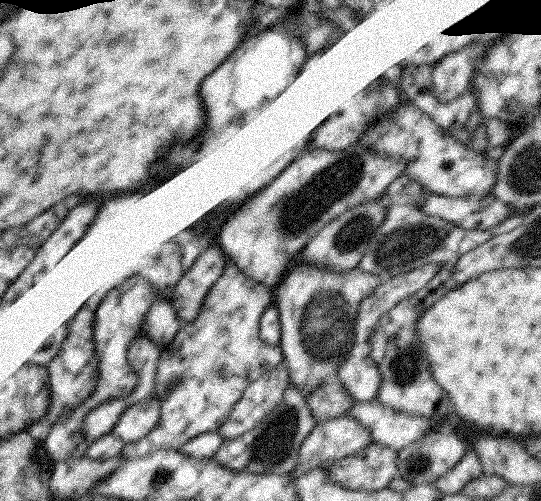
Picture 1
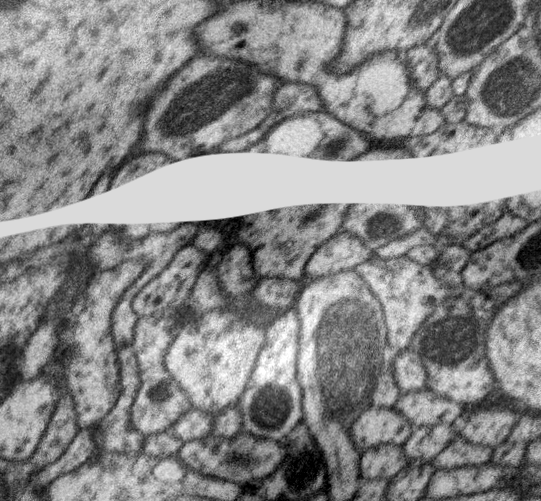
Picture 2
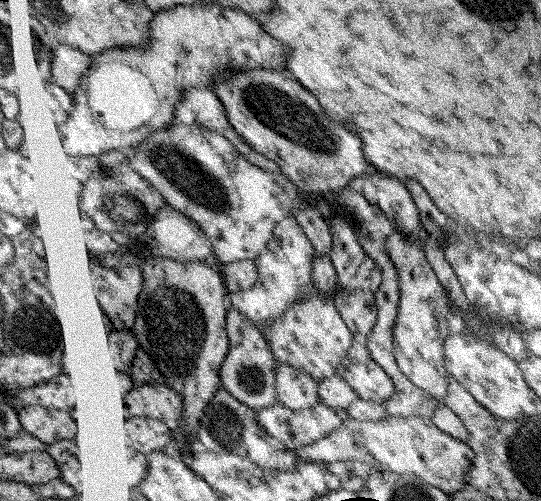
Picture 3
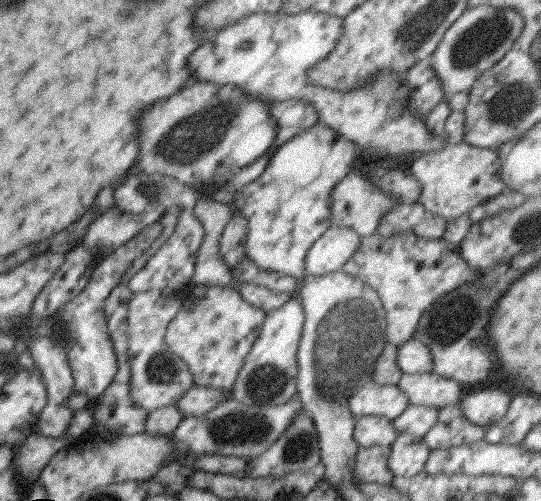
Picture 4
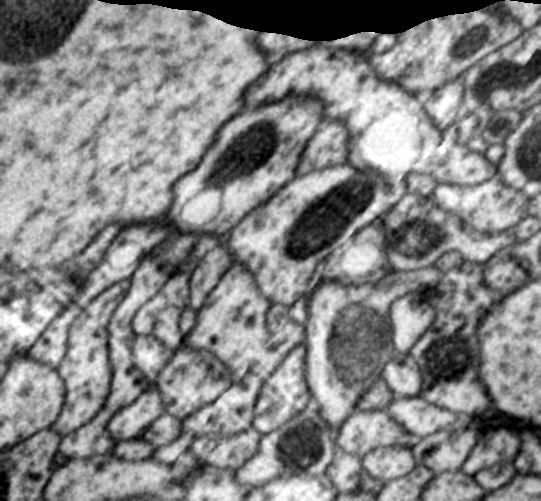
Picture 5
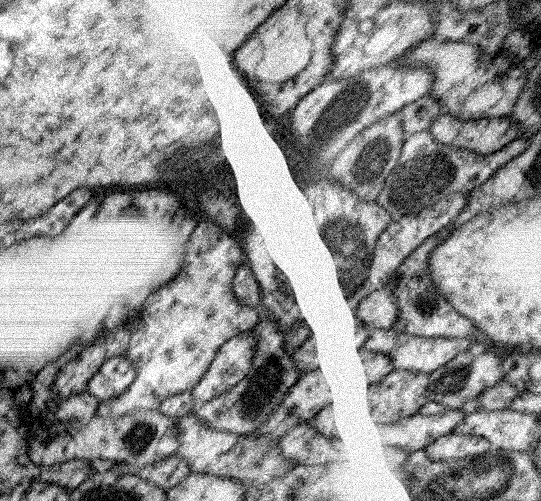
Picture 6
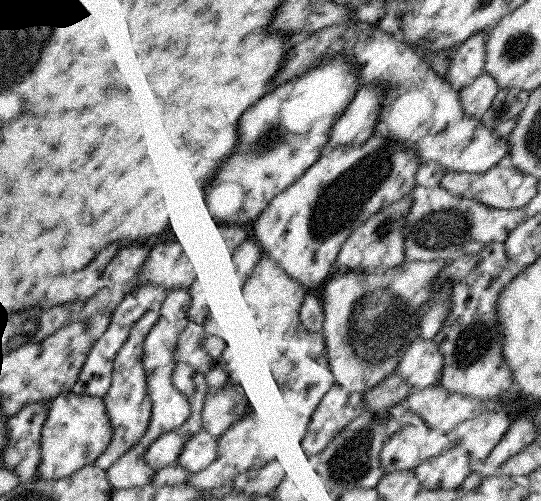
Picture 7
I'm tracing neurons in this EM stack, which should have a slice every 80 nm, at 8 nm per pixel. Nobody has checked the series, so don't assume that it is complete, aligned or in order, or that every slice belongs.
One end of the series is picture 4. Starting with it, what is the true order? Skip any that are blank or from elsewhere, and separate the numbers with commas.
4, 2, 3, 5, 7, 1, 6

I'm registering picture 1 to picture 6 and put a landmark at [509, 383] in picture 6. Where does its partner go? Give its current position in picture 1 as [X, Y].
[477, 466]

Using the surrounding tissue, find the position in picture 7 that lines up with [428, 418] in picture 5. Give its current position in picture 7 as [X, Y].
[455, 408]

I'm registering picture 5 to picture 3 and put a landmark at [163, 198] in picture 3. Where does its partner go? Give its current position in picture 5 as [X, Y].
[370, 227]

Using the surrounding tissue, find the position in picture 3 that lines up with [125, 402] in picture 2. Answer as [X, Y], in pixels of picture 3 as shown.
[389, 372]

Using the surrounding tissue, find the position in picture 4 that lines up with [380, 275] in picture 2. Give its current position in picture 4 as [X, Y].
[378, 264]

